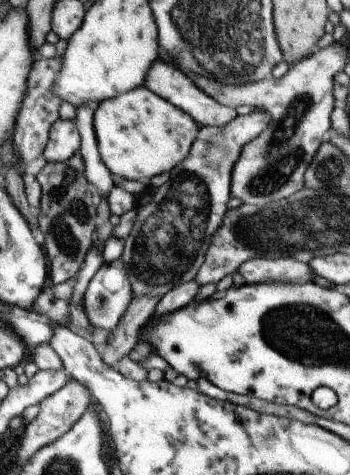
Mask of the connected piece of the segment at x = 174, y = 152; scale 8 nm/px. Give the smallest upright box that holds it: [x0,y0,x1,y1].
[95,86,201,181]

